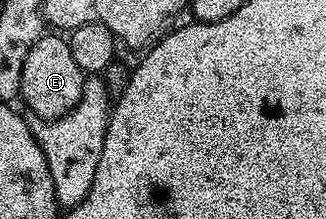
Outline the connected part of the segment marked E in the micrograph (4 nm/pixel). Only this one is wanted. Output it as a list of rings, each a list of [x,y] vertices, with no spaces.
[[[47,32],[37,40],[37,44],[33,44],[33,48],[29,48],[29,56],[25,56],[18,97],[23,98],[24,104],[35,113],[36,119],[60,118],[81,100],[84,81],[82,68],[77,60],[73,60],[70,41],[58,33]]]

